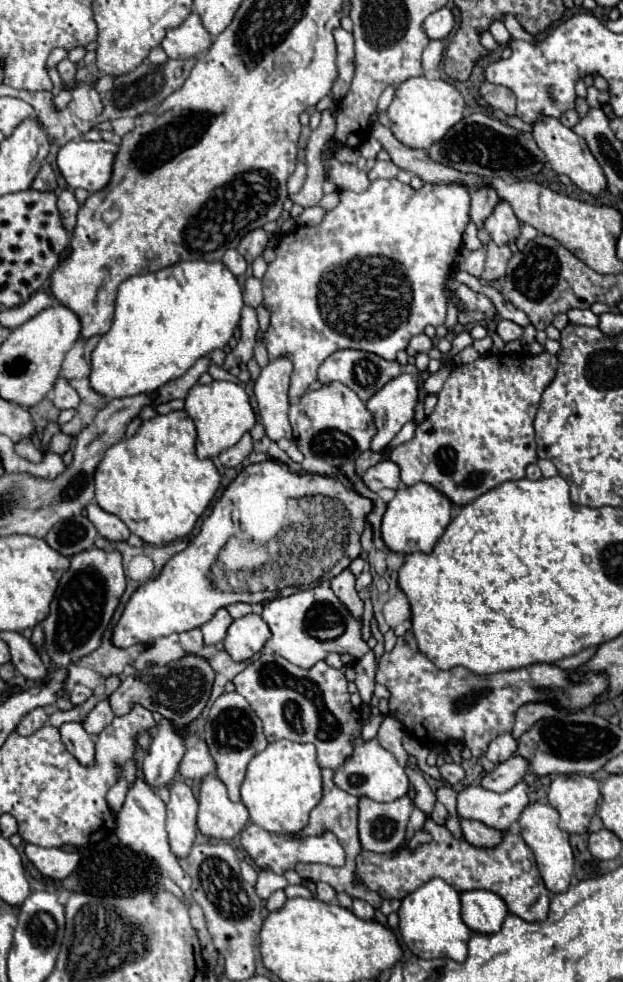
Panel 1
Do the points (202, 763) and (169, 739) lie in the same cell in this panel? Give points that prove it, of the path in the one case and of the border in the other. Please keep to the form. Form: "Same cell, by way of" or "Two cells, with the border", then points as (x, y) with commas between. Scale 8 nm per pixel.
Two cells, with the border (178, 778), (177, 769), (181, 757), (184, 757), (184, 754), (186, 753), (188, 742)

